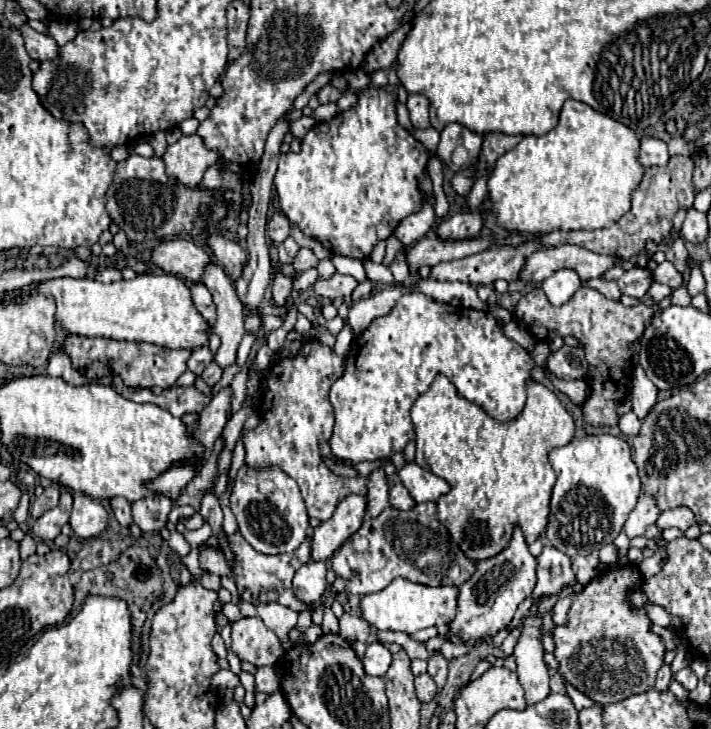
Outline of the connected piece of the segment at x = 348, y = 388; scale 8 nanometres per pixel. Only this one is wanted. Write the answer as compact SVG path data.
M408 293L398 301L392 313L374 319L372 325L354 339L352 349L346 355L346 371L330 387L336 415L334 433L328 441L330 455L336 463L354 467L362 461L380 461L404 451L408 441L414 439L414 429L410 429L410 407L422 393L426 393L436 373L444 373L462 397L484 407L488 415L498 421L508 421L516 417L526 403L526 381L530 379L530 371L530 355L502 333L498 321L488 311L464 309L462 305L454 307L448 303L428 301L424 293Z

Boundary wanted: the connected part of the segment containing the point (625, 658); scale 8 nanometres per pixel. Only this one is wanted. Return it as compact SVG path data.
M626 565L618 569L610 569L604 575L598 575L592 579L578 595L578 599L572 603L568 611L568 621L564 625L554 625L552 629L552 639L554 639L554 657L558 661L558 669L566 683L576 687L580 693L596 701L598 705L606 707L612 703L618 703L626 697L646 693L654 687L656 673L664 663L664 645L658 635L650 631L652 621L648 619L646 611L640 607L632 607L628 603L628 597L634 589L640 589L642 577L638 573L636 565Z

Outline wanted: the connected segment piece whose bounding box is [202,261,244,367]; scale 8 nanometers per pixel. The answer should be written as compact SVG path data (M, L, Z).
M208 263L204 267L202 283L210 289L214 295L216 307L218 307L218 319L214 325L214 333L220 335L222 345L216 353L216 363L220 367L228 367L236 359L236 349L244 337L244 319L242 319L242 305L236 297L234 283L224 273L224 267L218 263Z

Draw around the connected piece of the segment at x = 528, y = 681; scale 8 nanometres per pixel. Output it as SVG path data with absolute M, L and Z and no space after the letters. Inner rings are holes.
M532 615L524 623L524 631L514 647L514 657L518 663L518 679L526 691L526 703L534 705L550 695L548 687L548 667L544 663L544 647L538 641L542 627L542 617Z

